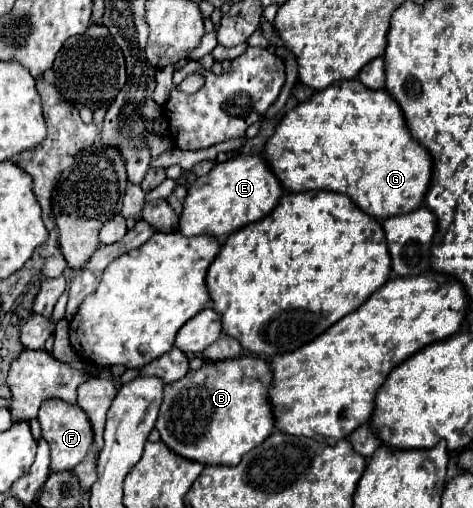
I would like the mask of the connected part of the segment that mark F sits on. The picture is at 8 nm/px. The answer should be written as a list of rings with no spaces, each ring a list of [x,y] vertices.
[[[52,398],[40,406],[38,420],[42,426],[42,436],[50,444],[50,470],[72,470],[90,454],[94,446],[94,430],[90,418],[78,404],[68,404],[58,398]]]

